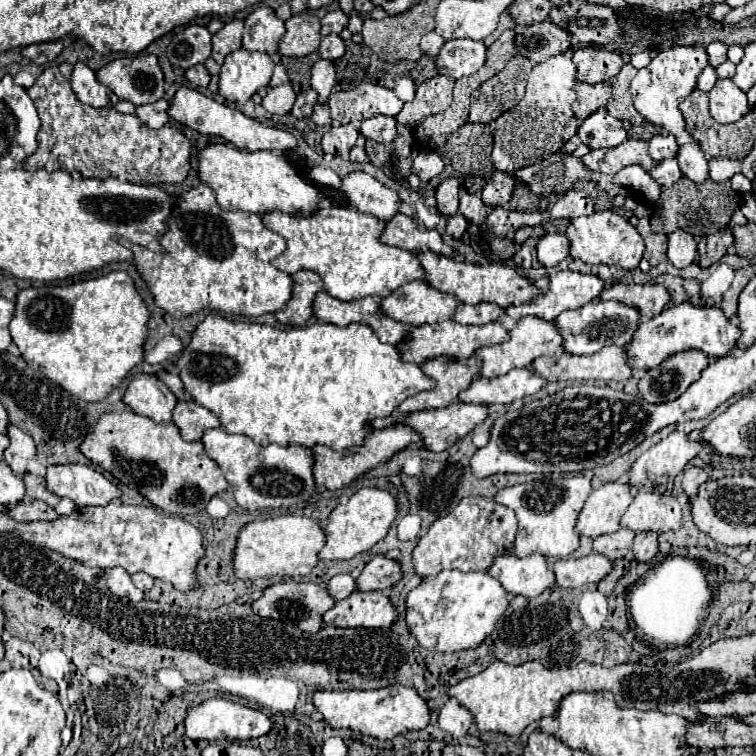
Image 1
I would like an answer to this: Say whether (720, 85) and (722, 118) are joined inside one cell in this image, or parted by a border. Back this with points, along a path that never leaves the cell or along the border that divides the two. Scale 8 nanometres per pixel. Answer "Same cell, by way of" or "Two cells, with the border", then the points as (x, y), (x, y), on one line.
Same cell, by way of (730, 94), (724, 112)

